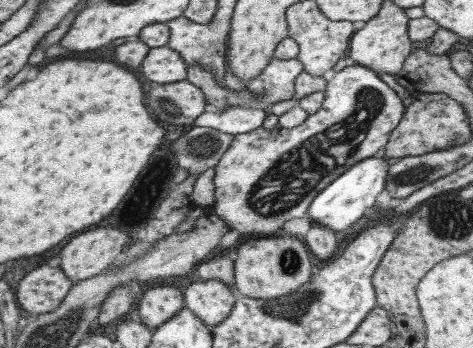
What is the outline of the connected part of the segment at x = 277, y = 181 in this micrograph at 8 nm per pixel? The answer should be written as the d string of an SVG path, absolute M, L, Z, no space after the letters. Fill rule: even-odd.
M361 64L345 66L340 72L329 74L323 92L324 98L319 109L317 109L315 113L307 115L305 121L297 127L285 129L276 126L267 130L261 125L261 127L258 127L253 131L238 133L234 136L231 145L225 150L225 153L223 153L220 160L213 167L215 173L213 176L215 199L213 204L209 207L211 212L216 216L219 216L228 225L228 231L232 229L233 231L238 231L241 237L254 235L252 238L279 235L285 221L295 219L295 217L306 216L308 205L310 204L310 201L314 199L315 194L319 193L326 185L329 185L336 177L339 177L339 174L342 174L346 169L349 169L351 165L361 161L363 158L379 154L379 151L381 151L387 143L391 131L393 131L394 127L397 127L404 113L403 103L401 102L402 99L395 94L395 91L391 90L373 70L362 66Z

